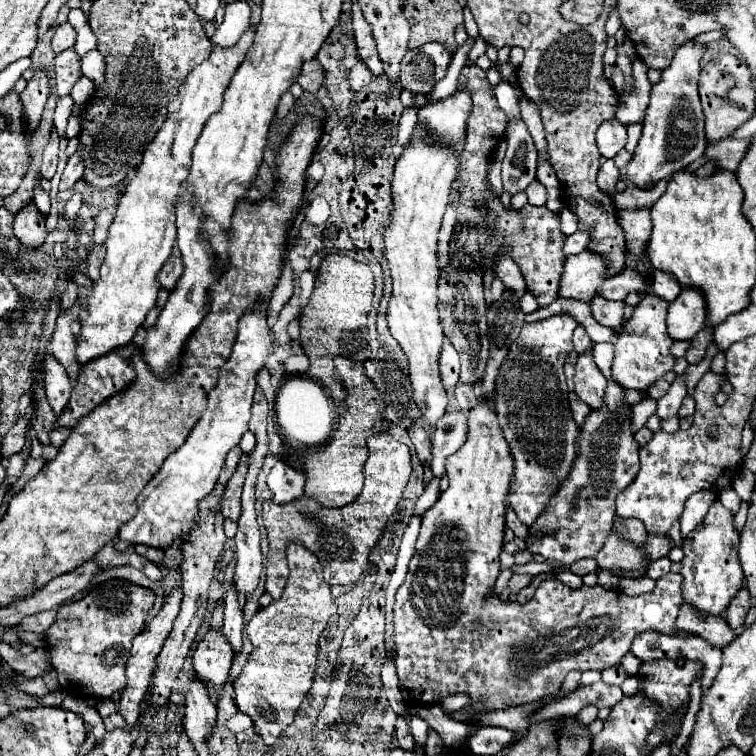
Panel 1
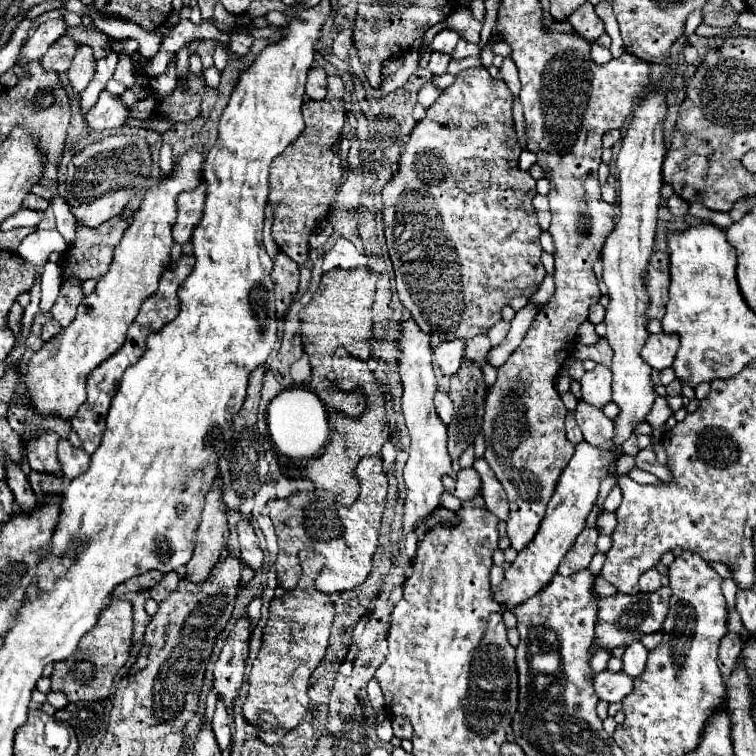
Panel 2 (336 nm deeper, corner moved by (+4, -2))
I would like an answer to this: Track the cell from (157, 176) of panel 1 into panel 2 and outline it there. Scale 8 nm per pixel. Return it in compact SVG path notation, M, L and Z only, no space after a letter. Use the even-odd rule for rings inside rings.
M196 145L178 157L168 175L156 179L130 217L130 225L114 249L114 259L108 271L100 277L96 289L78 305L74 321L34 353L24 383L28 387L30 403L38 413L54 413L66 419L74 417L78 407L86 401L86 377L90 371L124 345L126 331L134 323L142 301L150 297L150 293L156 293L158 279L170 261L170 249L174 245L172 227L178 217L176 199L180 193L196 189L202 183L204 157L204 145Z

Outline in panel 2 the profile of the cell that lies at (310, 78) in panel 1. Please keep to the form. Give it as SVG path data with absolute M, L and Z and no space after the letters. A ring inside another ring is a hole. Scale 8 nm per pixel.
M320 67L310 69L308 81L306 81L306 95L310 99L322 99L326 97L326 73Z

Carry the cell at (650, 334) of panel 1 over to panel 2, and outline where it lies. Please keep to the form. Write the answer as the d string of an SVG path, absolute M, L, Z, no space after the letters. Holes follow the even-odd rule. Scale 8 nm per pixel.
M596 365L596 369L586 371L580 379L582 385L582 401L602 409L612 397L610 397L610 369L606 365Z

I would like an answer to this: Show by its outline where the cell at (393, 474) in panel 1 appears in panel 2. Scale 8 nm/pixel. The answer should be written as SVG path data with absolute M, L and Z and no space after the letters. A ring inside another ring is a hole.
M362 457L358 463L358 481L360 481L360 497L350 505L342 507L330 503L330 495L326 491L306 491L294 493L286 499L270 499L270 519L276 527L278 537L278 559L276 559L276 575L280 587L294 589L300 577L300 561L298 551L312 549L326 557L326 565L318 575L318 589L324 593L348 591L362 585L372 569L372 555L376 551L380 519L386 503L386 473L382 467L382 457Z

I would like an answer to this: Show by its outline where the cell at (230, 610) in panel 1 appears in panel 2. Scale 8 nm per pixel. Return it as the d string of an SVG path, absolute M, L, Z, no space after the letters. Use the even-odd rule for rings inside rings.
M220 697L216 701L216 713L214 713L212 725L214 725L214 735L218 737L220 749L226 751L230 747L230 713Z

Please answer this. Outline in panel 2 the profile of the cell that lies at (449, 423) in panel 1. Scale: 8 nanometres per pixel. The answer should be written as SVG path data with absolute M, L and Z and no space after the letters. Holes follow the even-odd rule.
M438 391L436 397L434 397L434 405L436 405L436 413L442 419L442 423L450 425L450 421L452 421L452 401L450 401L450 397L446 393Z

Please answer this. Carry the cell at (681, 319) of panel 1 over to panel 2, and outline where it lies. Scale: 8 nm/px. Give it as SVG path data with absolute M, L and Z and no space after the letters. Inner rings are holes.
M656 333L650 335L644 349L642 349L642 357L654 367L654 369L666 369L672 367L674 357L678 351L678 335L676 333Z

